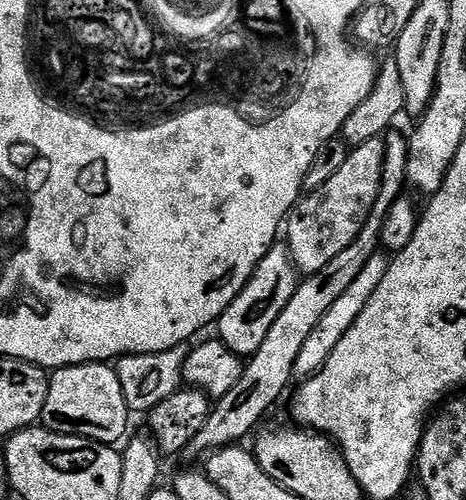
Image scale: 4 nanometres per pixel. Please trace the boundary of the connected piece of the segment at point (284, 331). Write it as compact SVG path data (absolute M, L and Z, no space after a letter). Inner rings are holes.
M395 133L386 135L381 188L377 192L373 212L369 212L369 220L365 220L361 232L357 232L357 240L347 245L338 256L333 256L333 260L329 260L329 264L325 264L321 272L308 274L300 281L298 288L293 292L293 297L289 299L289 304L285 304L281 316L277 316L277 320L269 328L261 348L257 348L257 352L246 359L241 380L237 380L237 384L233 384L233 388L212 405L211 415L205 428L201 428L201 432L197 432L197 436L193 436L193 440L187 446L188 455L206 456L212 450L223 450L226 446L242 443L244 441L242 438L250 439L256 433L260 425L258 422L274 408L275 401L286 392L287 385L293 382L297 356L305 345L305 339L313 333L313 328L317 328L321 316L325 316L330 306L349 289L349 284L357 280L357 276L363 271L369 259L380 253L383 245L381 232L385 228L389 208L393 208L393 204L397 204L397 200L404 197L409 186L407 173L411 143L406 133Z

